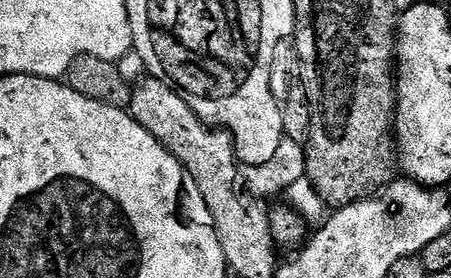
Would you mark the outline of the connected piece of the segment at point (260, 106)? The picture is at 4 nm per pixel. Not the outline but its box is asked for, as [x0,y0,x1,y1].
[184,94,280,166]

